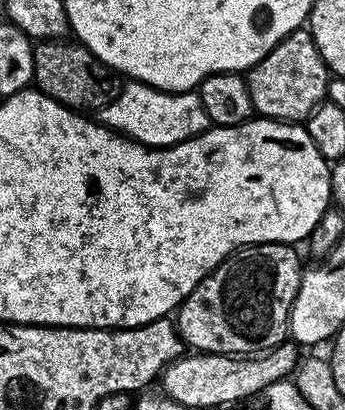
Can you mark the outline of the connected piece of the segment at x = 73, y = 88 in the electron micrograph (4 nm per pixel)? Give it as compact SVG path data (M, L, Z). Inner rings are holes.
M75 40L36 41L32 46L32 54L34 55L32 79L35 88L50 99L62 103L67 109L99 111L114 103L114 99L120 94L122 81L116 70L99 61L86 46Z

